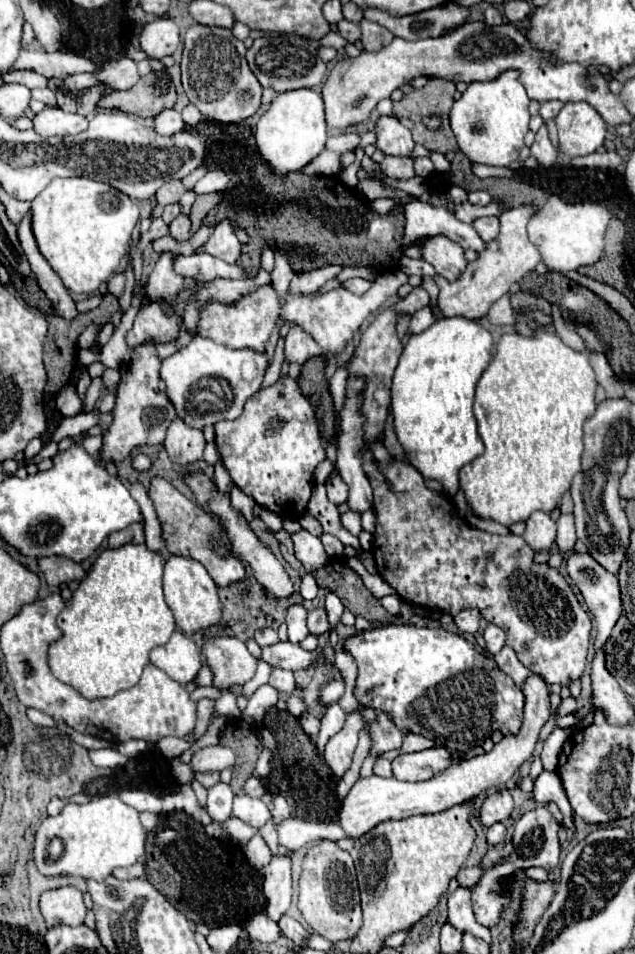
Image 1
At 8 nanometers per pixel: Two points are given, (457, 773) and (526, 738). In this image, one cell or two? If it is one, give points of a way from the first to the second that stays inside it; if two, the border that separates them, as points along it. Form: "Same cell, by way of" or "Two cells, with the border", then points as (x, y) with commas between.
Same cell, by way of (494, 764)

